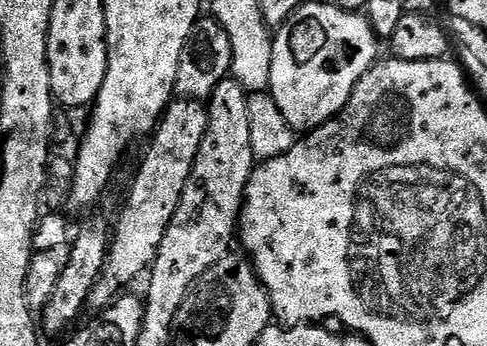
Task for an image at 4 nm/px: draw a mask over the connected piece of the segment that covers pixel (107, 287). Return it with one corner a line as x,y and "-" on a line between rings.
175,97
154,127
154,133
149,139
150,147
130,186
126,207
119,212
118,222
116,218
113,223
106,263
90,293
89,305
95,306
95,311
107,309
120,292
129,287
126,286
129,282
136,281
141,274
143,277
154,263
160,240
164,240
164,232
168,232
172,216
176,216
180,196
184,196
184,184
188,184
192,176
192,164
196,164
196,152
200,152
204,132
208,132
207,103
197,98

